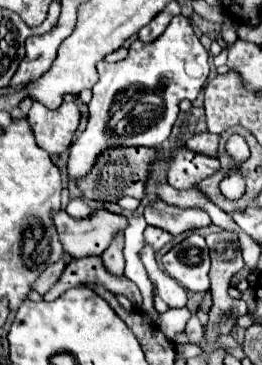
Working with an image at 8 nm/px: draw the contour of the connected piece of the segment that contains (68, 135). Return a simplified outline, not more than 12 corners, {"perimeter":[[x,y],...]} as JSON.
{"perimeter":[[33,104],[27,114],[37,146],[51,156],[73,142],[81,112]]}

